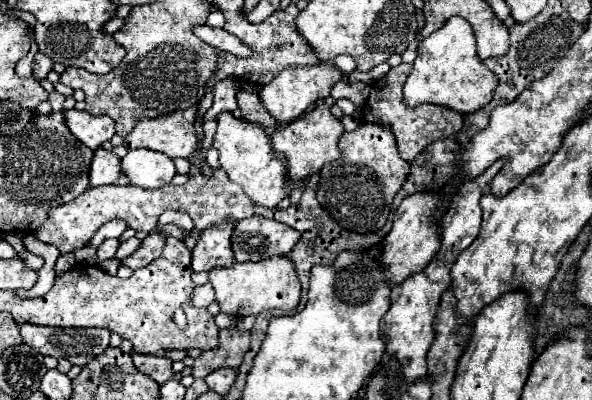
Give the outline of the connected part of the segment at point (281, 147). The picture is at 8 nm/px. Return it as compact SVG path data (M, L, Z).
M318 102L314 110L308 110L304 116L290 122L284 130L276 130L272 134L272 148L286 156L288 178L294 182L302 182L314 172L322 170L324 164L338 160L342 156L338 148L338 138L342 132L344 132L342 122L330 112L330 108L324 102Z

